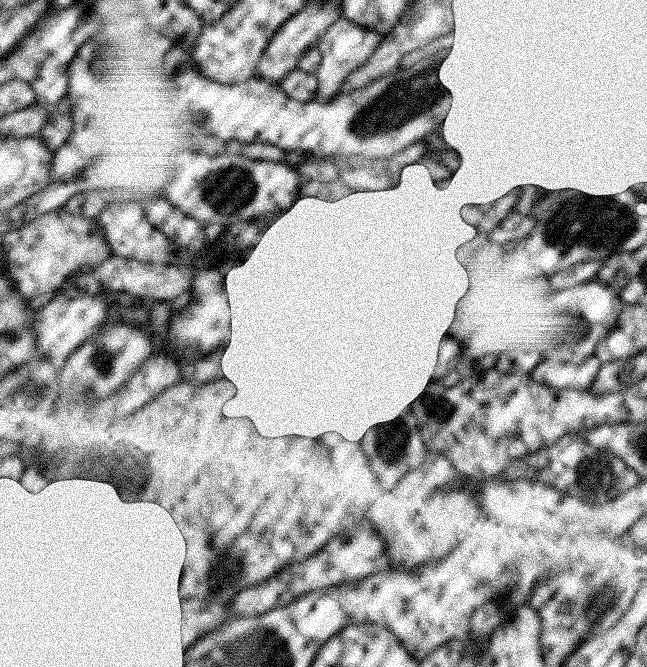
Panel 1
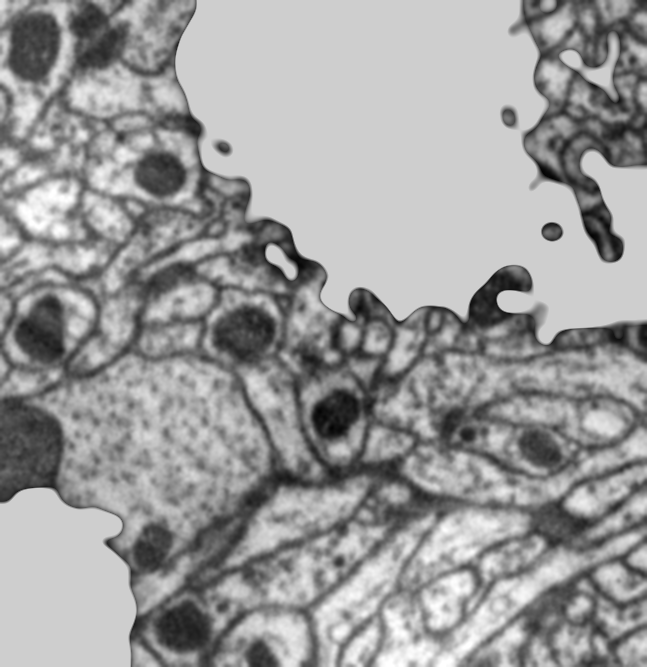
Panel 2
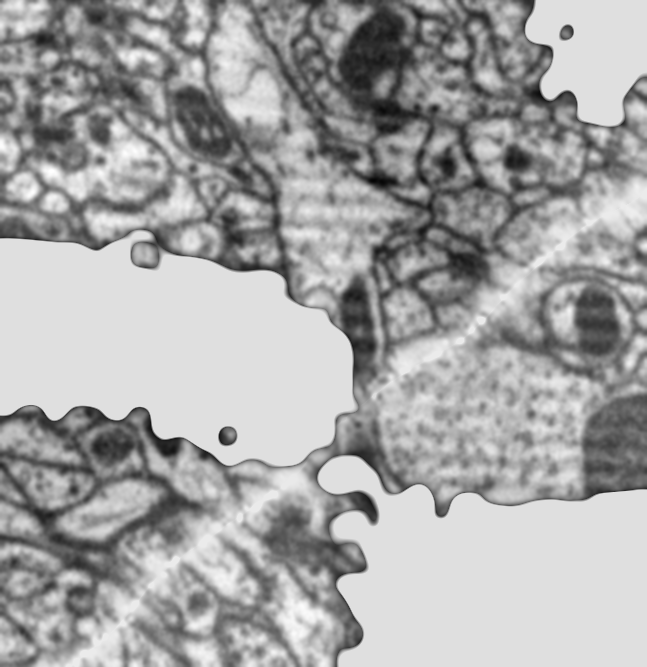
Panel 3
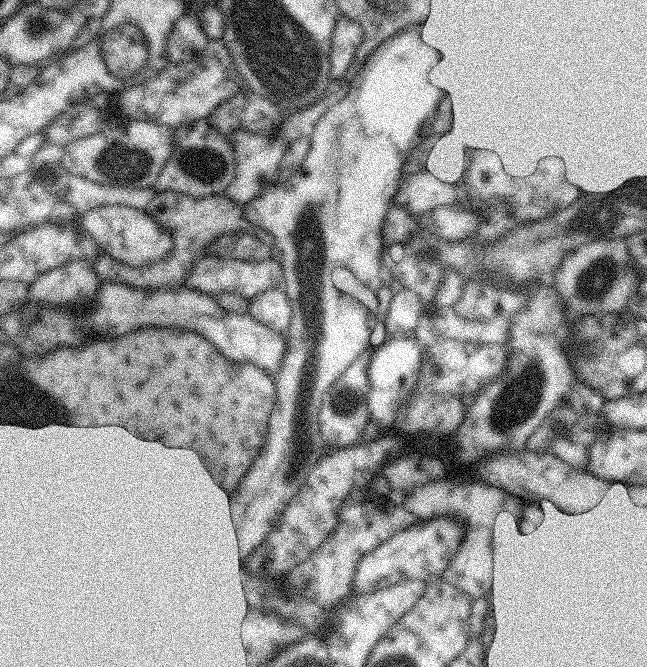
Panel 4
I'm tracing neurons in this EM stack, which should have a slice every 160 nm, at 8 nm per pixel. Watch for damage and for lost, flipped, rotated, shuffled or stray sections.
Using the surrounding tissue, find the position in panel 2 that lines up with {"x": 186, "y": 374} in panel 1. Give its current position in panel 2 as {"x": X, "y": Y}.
{"x": 125, "y": 359}

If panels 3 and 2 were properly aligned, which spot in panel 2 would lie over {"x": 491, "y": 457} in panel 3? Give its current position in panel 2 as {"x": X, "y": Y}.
{"x": 147, "y": 450}

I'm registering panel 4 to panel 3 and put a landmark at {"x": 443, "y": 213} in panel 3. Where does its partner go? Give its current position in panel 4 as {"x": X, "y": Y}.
{"x": 221, "y": 211}

